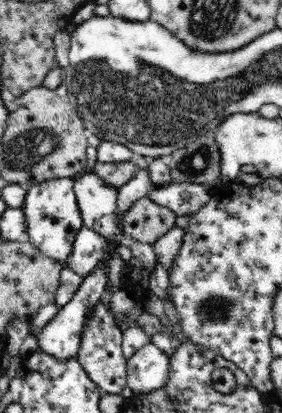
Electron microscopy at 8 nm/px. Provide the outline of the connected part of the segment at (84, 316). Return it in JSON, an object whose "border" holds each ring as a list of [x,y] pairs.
{"border":[[[101,265],[96,271],[92,272],[90,276],[83,280],[80,289],[77,294],[59,309],[58,314],[44,326],[38,332],[38,346],[39,350],[48,354],[53,358],[58,358],[59,360],[72,360],[76,358],[78,353],[78,348],[80,348],[80,342],[82,342],[82,330],[86,326],[86,320],[88,320],[88,314],[92,312],[92,308],[96,304],[105,298],[104,290],[109,285],[107,270],[104,265]]]}

